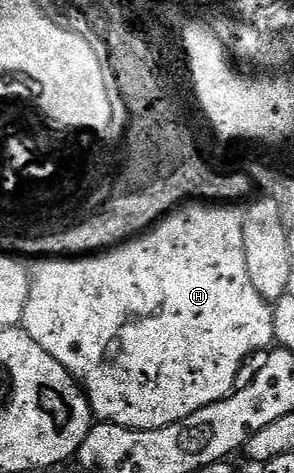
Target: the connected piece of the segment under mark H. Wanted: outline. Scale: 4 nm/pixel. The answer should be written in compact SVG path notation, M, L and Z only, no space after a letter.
M194 203L171 212L149 231L109 251L102 251L97 255L82 255L77 259L42 259L38 266L33 266L21 328L32 335L32 339L36 339L36 343L40 343L40 347L44 347L44 351L48 351L52 359L56 359L56 363L60 363L73 375L90 401L91 414L99 422L119 425L125 429L159 429L180 419L188 419L188 415L200 411L200 407L208 407L208 403L216 403L233 393L239 384L242 366L248 358L275 344L274 310L271 302L265 301L260 291L252 287L252 279L248 279L248 262L244 259L243 214L234 209L237 208Z

